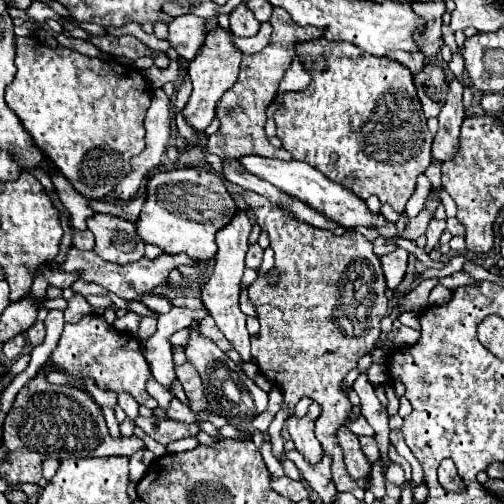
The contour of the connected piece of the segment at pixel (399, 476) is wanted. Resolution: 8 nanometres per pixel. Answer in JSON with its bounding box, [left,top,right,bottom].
[386,464,406,486]

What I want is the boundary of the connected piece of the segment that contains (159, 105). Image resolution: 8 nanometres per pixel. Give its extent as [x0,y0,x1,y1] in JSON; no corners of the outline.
[114,90,170,200]

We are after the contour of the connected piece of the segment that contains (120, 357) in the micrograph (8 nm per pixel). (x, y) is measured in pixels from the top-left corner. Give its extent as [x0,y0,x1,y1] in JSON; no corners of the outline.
[48,314,158,410]

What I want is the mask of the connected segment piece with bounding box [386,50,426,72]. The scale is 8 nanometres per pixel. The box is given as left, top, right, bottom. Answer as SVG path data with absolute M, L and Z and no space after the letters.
M394 50L394 52L388 52L386 56L402 62L402 64L408 66L412 72L420 72L420 70L424 68L424 64L426 64L426 58L424 58L420 52L398 52L398 50Z

